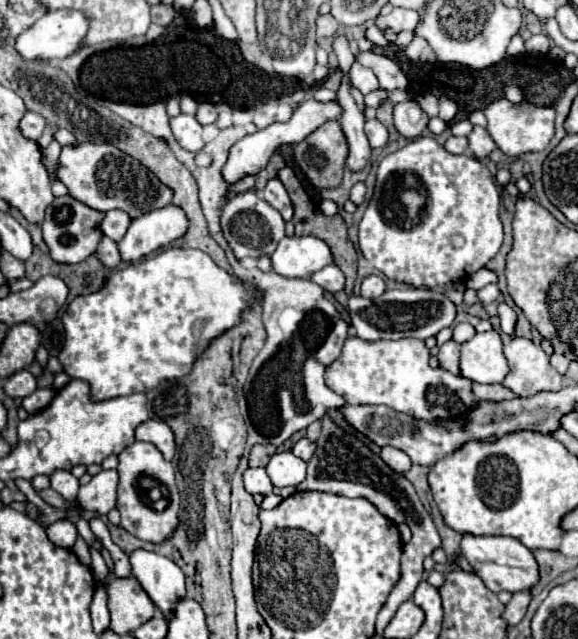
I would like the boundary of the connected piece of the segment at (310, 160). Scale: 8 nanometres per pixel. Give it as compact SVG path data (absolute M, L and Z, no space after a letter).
M337 120L325 122L293 148L295 162L319 190L341 184L347 152L347 140Z

